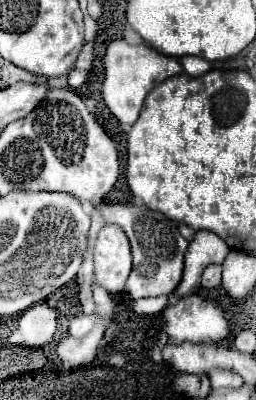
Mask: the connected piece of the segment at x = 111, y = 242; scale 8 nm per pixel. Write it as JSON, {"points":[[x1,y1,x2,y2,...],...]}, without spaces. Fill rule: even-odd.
{"points":[[116,224,102,227,94,245,94,277,100,287,120,293,130,273,130,245]]}

